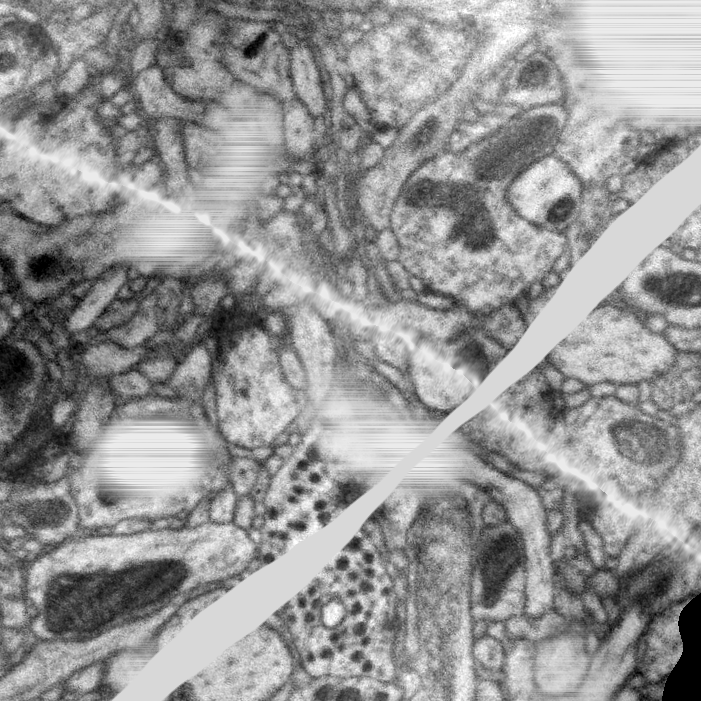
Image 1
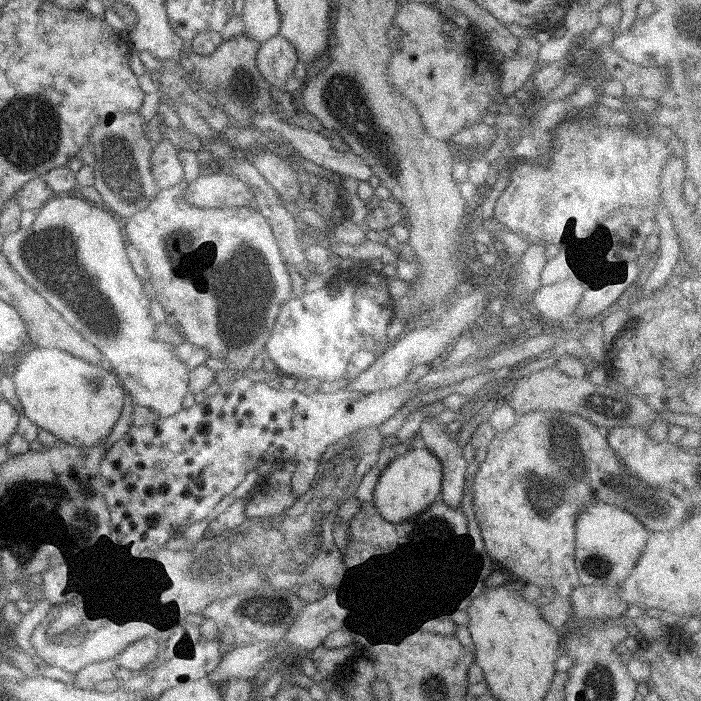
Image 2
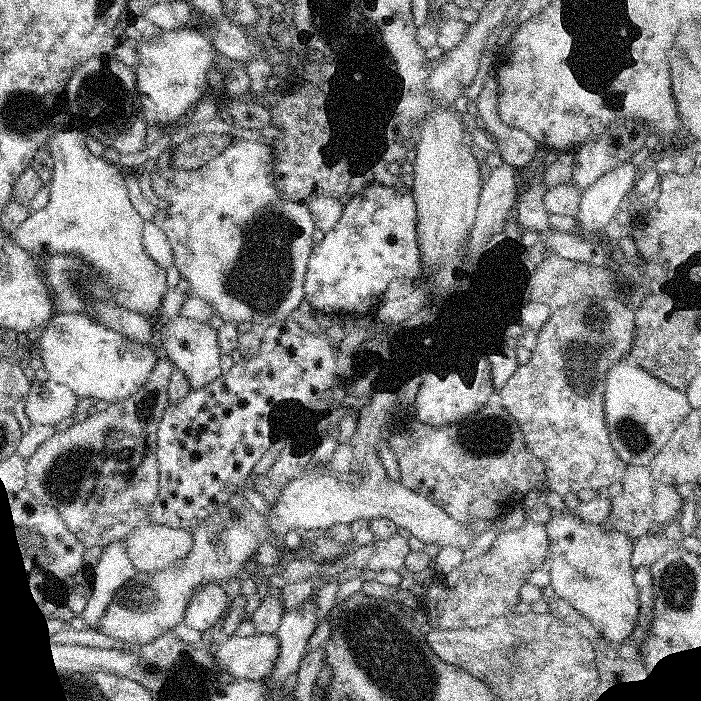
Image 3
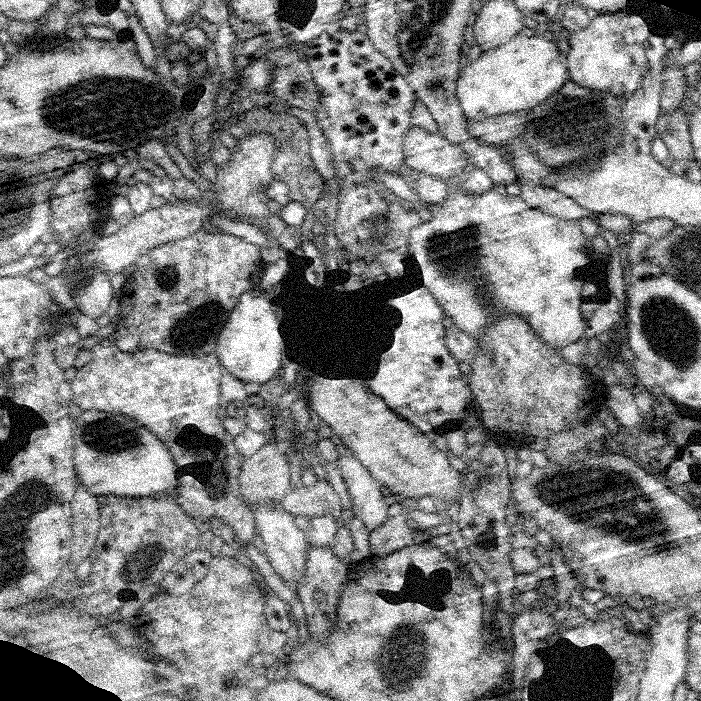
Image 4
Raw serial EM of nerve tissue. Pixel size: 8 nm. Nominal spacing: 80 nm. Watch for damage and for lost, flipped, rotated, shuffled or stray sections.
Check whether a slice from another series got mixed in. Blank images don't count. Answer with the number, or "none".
none

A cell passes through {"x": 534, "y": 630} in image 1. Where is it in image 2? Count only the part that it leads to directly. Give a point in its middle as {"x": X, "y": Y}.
{"x": 234, "y": 693}

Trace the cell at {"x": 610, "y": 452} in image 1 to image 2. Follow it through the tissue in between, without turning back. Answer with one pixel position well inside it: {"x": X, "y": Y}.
{"x": 426, "y": 673}

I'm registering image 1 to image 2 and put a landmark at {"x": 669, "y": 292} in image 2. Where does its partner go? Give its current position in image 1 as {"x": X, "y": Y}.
{"x": 340, "y": 40}

